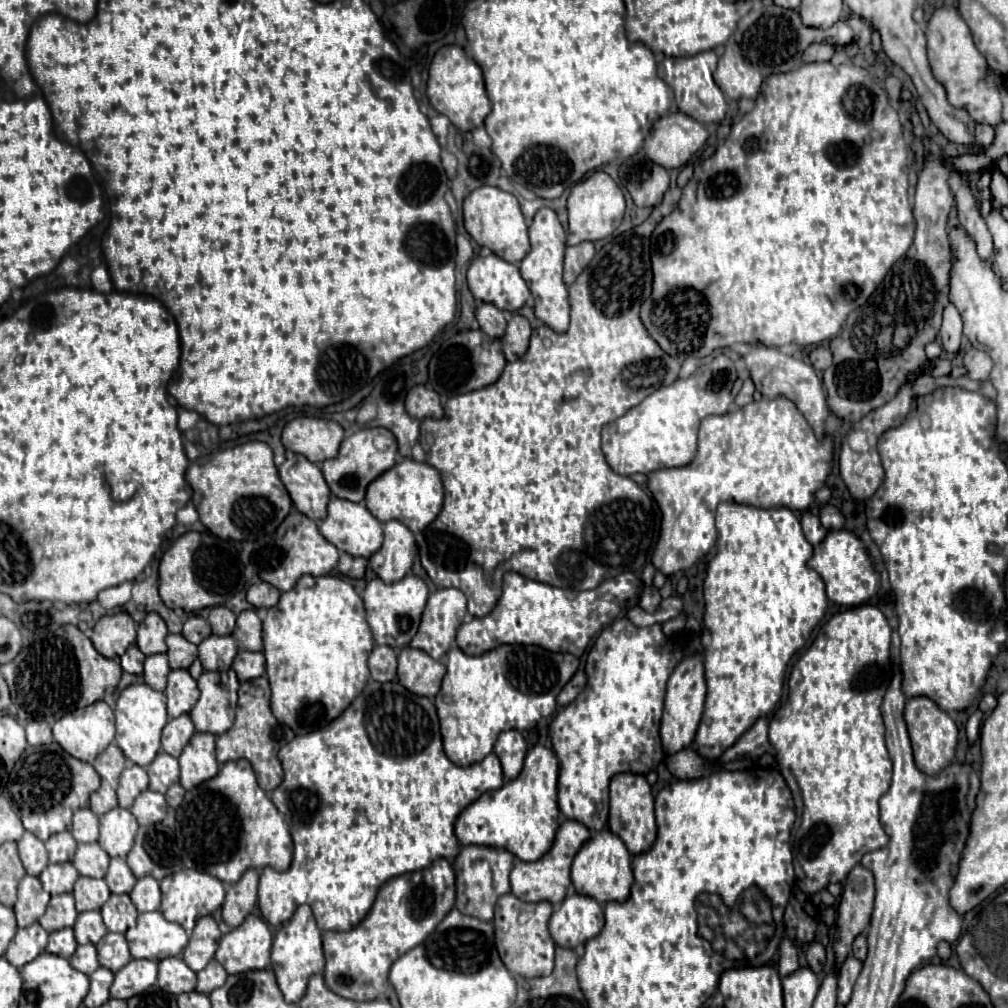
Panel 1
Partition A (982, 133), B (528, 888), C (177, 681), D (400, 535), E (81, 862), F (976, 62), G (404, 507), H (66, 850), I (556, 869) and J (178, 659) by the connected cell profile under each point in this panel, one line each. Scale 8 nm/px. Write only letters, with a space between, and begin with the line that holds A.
A
B I
C
D
E
F
G
H
J

